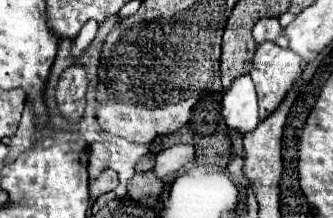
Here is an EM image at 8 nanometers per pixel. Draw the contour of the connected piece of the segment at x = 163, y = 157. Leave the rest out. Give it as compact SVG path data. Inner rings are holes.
M175 144L171 148L165 148L163 152L157 154L155 174L159 178L173 174L179 168L183 168L187 162L191 162L193 158L195 158L195 148L191 144Z

